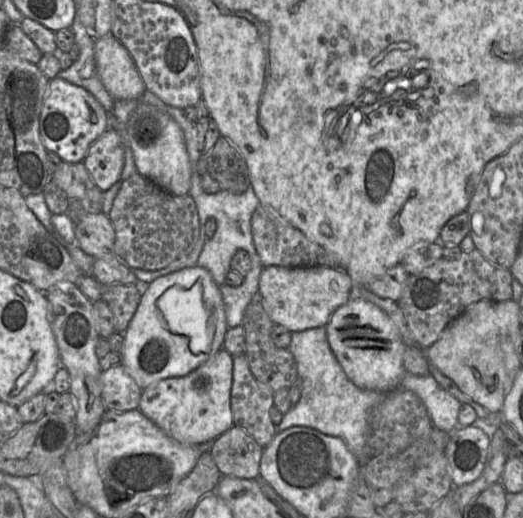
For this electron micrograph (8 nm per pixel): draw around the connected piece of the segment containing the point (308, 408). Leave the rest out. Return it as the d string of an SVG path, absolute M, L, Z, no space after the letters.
M326 327L292 332L288 350L296 362L302 391L297 404L283 415L277 432L302 426L338 437L345 442L359 466L363 466L375 455L368 441L369 413L383 401L386 393L361 389L349 380L329 346Z

